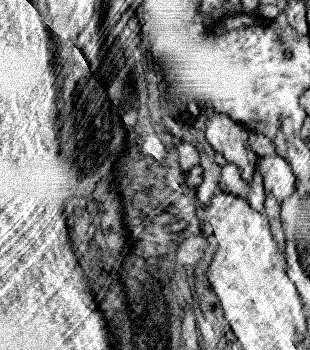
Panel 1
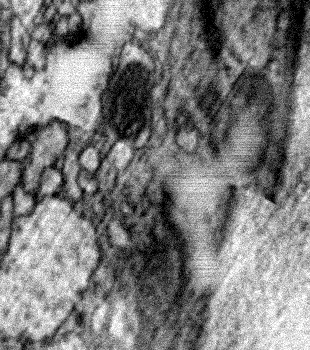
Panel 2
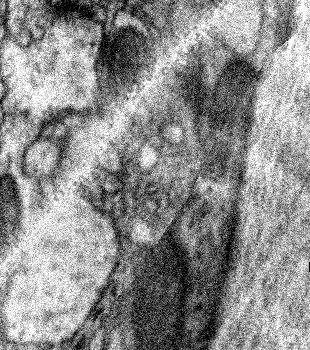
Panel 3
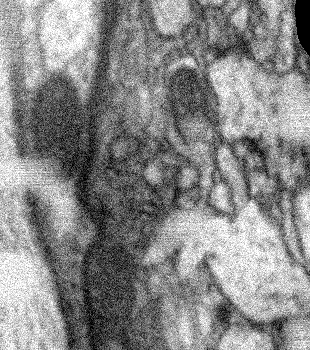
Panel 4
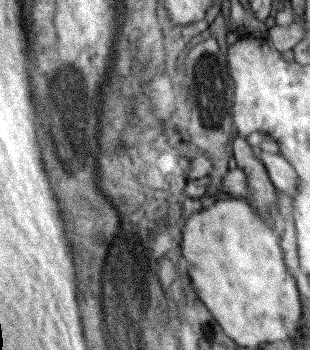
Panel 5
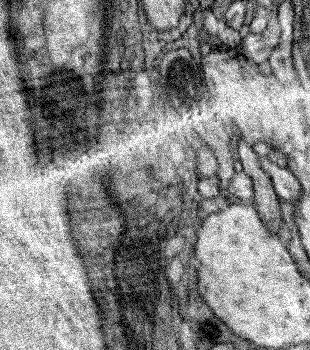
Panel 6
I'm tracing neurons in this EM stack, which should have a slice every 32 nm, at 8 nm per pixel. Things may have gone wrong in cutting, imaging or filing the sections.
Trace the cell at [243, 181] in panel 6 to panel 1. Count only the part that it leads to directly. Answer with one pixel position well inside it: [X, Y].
[232, 182]

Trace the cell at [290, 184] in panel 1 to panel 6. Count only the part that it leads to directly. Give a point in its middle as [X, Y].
[287, 188]

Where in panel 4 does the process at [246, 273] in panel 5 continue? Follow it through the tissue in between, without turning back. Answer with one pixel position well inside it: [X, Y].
[246, 249]

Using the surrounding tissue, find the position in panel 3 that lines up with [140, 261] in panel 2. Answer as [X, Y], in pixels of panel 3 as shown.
[137, 287]

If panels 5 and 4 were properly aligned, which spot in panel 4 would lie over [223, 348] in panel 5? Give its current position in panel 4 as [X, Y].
[238, 328]

